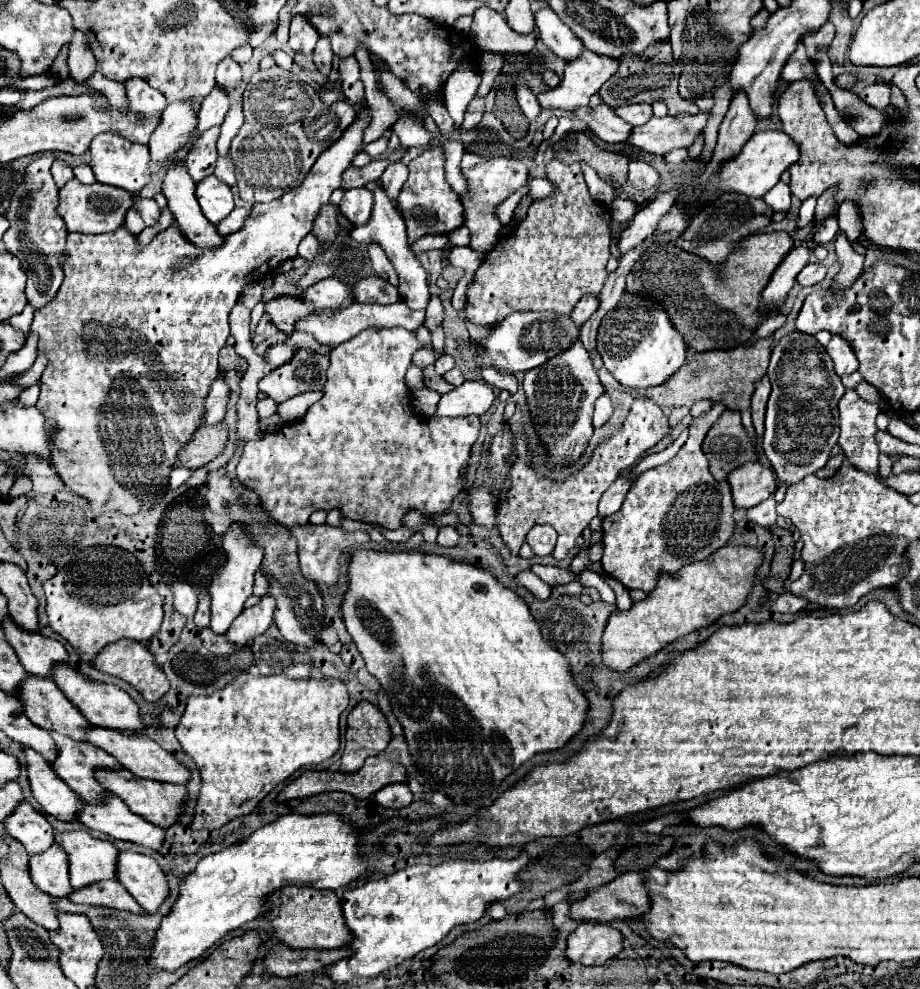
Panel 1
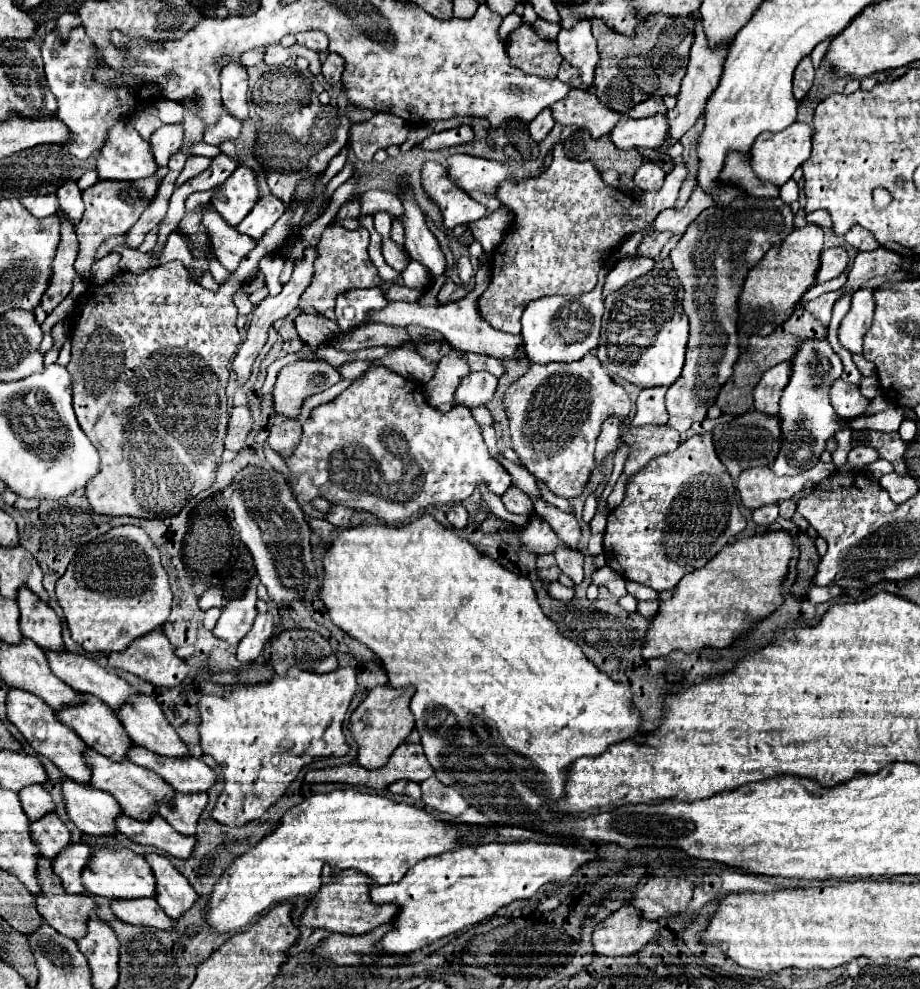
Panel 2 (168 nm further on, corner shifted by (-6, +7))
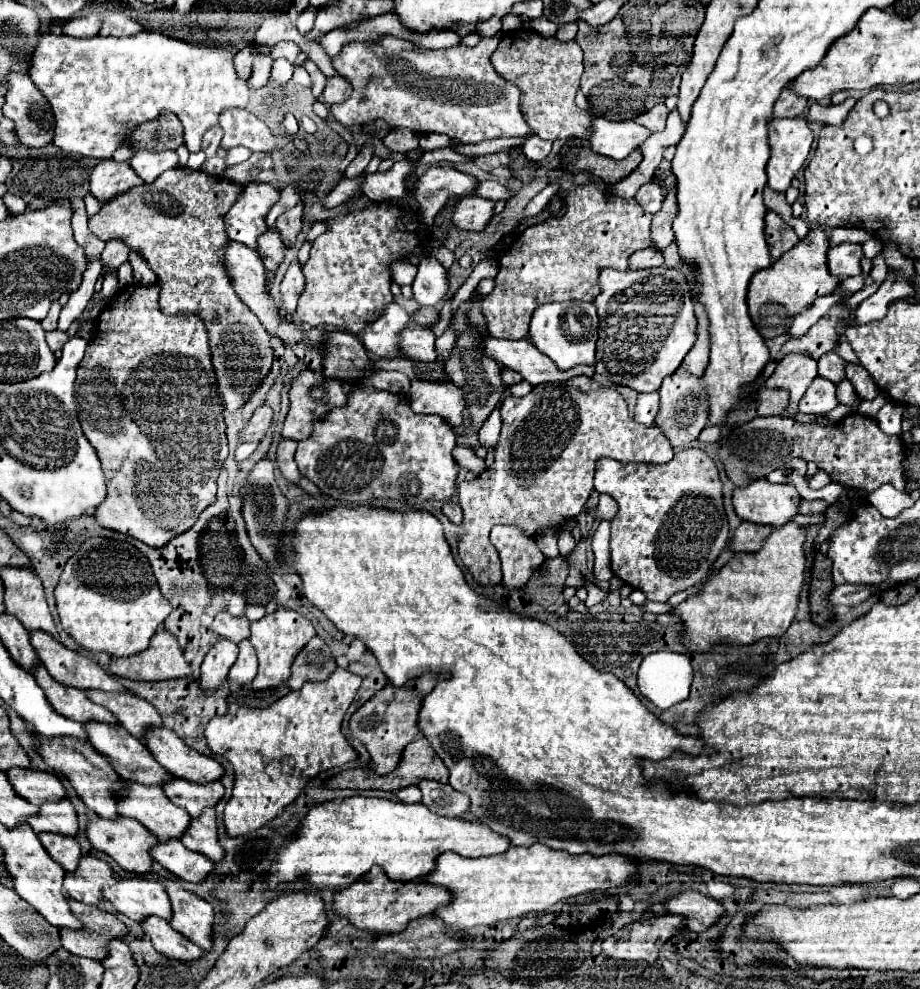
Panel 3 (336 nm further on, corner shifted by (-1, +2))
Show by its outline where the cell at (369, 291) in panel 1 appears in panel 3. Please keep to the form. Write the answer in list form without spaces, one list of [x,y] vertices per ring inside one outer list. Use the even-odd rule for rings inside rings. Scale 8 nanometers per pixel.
[[[419,308],[419,312],[413,316],[413,320],[419,326],[433,326],[439,320],[439,308]]]

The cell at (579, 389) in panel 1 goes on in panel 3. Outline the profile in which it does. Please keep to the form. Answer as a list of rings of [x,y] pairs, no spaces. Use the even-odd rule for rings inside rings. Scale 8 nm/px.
[[[541,384],[523,398],[507,396],[501,402],[503,426],[495,446],[495,462],[473,482],[457,482],[459,506],[463,508],[463,534],[457,538],[457,550],[475,582],[483,586],[497,586],[503,578],[499,552],[489,540],[491,528],[495,524],[513,524],[521,528],[525,536],[535,538],[543,528],[561,528],[569,518],[577,518],[587,498],[593,494],[593,472],[599,458],[613,458],[623,464],[667,464],[673,458],[675,450],[659,428],[637,424],[629,416],[627,404],[617,390],[603,388],[601,392],[603,396],[597,398],[593,392],[583,394],[577,388],[567,388],[563,384]]]

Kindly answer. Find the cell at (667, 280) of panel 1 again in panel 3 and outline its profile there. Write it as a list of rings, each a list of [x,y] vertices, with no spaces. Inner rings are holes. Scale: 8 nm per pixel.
[[[815,228],[807,234],[805,240],[801,240],[797,246],[785,252],[785,256],[781,256],[771,268],[759,270],[753,276],[749,284],[747,304],[751,318],[757,324],[757,330],[763,334],[763,338],[775,338],[787,334],[795,316],[801,314],[805,308],[809,308],[809,304],[813,304],[815,298],[833,294],[837,290],[841,278],[829,276],[827,250],[829,250],[827,232],[823,228]]]

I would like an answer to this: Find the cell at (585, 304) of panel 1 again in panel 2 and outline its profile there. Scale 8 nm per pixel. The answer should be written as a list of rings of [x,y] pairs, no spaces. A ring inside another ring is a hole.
[[[636,257],[636,259],[620,259],[614,269],[606,275],[606,281],[604,281],[604,299],[618,291],[620,287],[624,287],[626,283],[642,277],[644,273],[648,273],[650,269],[654,267],[654,259],[648,259],[648,257]]]

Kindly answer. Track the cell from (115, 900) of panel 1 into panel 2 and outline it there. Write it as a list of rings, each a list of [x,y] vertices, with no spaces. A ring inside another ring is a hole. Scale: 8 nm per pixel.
[[[112,899],[112,913],[132,925],[146,925],[156,929],[172,929],[174,921],[160,909],[154,899]]]

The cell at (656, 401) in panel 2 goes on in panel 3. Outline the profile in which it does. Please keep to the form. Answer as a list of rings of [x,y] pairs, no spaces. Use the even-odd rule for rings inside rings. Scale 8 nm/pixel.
[[[659,392],[639,394],[634,410],[634,419],[643,424],[653,424],[657,410],[659,410]]]

